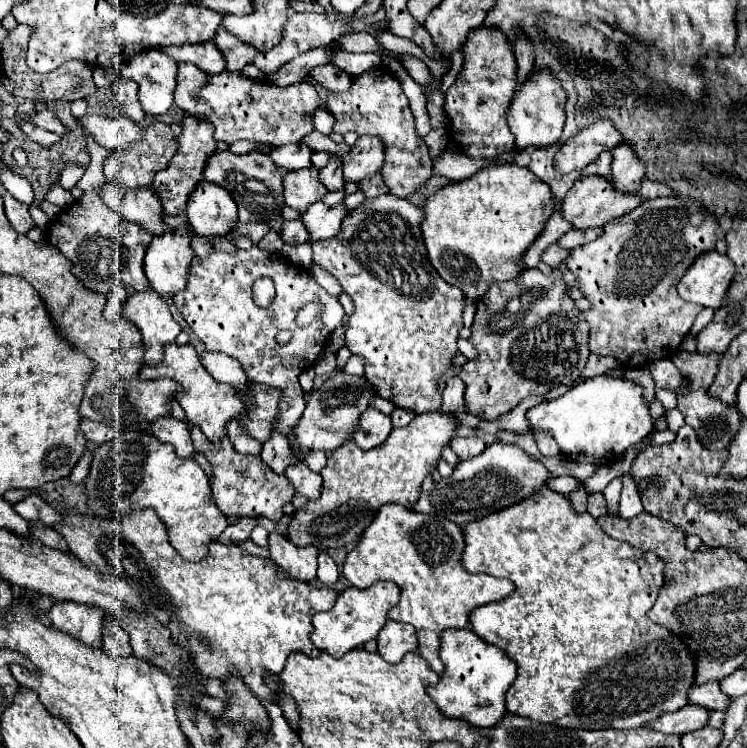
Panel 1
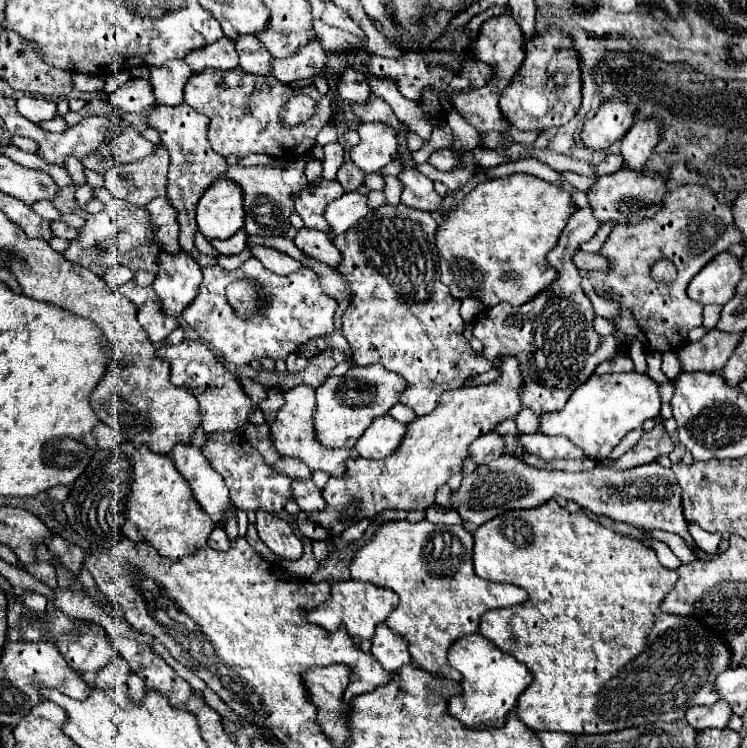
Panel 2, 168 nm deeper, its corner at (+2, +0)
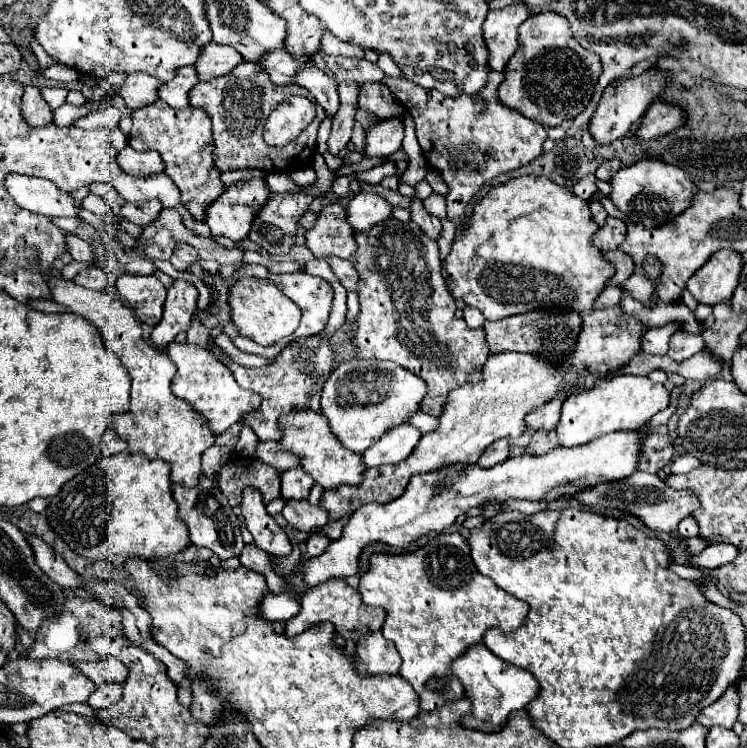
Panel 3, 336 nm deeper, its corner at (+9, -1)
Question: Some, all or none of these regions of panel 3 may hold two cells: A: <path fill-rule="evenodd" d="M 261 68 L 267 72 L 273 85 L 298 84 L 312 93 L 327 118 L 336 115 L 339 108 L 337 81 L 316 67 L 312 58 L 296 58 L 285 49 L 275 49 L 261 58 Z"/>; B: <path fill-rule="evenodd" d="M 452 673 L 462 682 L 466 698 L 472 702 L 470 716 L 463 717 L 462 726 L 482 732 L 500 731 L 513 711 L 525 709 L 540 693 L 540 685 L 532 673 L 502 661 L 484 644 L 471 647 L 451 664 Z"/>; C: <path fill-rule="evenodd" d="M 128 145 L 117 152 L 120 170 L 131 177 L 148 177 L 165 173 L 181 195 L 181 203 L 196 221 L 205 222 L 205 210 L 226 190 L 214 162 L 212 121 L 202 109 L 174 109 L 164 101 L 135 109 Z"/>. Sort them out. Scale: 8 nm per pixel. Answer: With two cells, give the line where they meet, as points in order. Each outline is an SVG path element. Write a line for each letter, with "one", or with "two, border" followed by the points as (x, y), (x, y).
A: two, border (312, 64), (306, 65), (295, 76), (296, 83)
B: one
C: two, border (128, 144), (136, 150), (155, 150), (163, 161), (163, 172)

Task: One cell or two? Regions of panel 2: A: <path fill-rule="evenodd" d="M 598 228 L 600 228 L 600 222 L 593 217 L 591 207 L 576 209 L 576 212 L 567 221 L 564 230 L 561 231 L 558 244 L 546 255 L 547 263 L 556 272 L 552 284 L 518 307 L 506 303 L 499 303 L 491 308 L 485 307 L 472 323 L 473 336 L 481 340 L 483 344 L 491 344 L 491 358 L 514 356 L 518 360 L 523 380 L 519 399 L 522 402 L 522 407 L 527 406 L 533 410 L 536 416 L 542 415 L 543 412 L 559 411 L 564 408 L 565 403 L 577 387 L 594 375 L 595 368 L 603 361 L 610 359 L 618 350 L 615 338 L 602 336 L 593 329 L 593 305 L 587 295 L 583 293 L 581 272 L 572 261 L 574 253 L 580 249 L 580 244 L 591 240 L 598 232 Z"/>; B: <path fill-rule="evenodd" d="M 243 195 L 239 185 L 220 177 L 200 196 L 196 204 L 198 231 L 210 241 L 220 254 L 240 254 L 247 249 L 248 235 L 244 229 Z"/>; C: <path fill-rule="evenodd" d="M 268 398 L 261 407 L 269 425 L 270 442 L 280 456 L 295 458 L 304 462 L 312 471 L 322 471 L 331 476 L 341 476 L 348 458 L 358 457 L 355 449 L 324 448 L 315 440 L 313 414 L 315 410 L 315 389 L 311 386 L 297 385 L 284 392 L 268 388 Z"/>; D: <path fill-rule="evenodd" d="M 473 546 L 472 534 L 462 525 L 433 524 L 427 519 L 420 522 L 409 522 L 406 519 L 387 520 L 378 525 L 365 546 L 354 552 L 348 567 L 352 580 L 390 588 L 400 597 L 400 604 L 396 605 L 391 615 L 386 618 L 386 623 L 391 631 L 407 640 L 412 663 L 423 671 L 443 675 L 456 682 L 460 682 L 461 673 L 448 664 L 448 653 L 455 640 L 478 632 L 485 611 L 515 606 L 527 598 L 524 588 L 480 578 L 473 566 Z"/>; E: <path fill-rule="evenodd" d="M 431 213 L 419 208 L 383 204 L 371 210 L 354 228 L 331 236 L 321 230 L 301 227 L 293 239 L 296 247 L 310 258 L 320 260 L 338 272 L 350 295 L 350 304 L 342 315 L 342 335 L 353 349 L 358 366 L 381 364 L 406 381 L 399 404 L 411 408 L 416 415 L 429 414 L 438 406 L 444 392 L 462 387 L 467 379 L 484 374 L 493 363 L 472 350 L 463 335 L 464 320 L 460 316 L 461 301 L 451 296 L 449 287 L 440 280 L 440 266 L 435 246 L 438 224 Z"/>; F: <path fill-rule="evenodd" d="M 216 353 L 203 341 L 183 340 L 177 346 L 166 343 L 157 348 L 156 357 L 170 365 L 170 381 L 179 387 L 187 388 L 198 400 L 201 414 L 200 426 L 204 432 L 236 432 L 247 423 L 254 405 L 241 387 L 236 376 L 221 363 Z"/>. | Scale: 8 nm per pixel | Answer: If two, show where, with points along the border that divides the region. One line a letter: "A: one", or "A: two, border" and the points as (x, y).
A: one
B: two, border (243, 229), (240, 228), (233, 235), (224, 239), (213, 238), (210, 241)
C: two, border (282, 392), (282, 405), (268, 423)
D: one
E: two, border (332, 236), (331, 242), (340, 254), (340, 258), (334, 267)
F: one

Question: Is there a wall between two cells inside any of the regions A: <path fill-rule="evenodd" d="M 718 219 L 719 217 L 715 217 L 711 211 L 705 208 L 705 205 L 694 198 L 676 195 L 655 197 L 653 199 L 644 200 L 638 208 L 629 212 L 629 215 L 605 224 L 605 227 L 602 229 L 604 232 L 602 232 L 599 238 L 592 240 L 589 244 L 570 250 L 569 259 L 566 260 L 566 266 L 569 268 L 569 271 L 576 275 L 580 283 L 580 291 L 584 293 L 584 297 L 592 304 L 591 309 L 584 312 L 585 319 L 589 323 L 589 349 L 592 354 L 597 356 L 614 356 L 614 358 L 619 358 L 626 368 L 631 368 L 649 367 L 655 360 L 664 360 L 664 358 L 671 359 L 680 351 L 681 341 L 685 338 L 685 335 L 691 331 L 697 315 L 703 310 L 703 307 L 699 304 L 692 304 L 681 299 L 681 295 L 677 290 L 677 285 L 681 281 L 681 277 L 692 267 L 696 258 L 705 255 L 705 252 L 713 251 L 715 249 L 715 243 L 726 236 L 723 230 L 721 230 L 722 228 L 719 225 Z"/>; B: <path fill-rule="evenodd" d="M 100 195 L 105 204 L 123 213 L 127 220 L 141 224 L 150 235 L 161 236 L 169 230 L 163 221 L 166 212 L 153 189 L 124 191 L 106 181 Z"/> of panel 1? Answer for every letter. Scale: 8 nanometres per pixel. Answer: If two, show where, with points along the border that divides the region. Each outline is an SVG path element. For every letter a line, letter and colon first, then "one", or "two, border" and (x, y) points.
A: one
B: one

